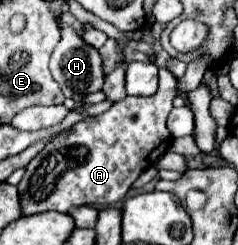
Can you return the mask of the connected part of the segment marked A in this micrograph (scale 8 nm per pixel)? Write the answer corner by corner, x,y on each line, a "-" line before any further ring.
159,69
159,89
151,97
125,97
109,111
95,119
83,119
73,125
69,133
59,135
51,141
37,157
25,167
25,175
19,181
19,197
23,203
23,213
45,213
61,211
67,213
79,205
107,207
125,197
133,181
141,171
151,167
155,159
167,151
171,135
165,125
175,99
173,73
169,69

